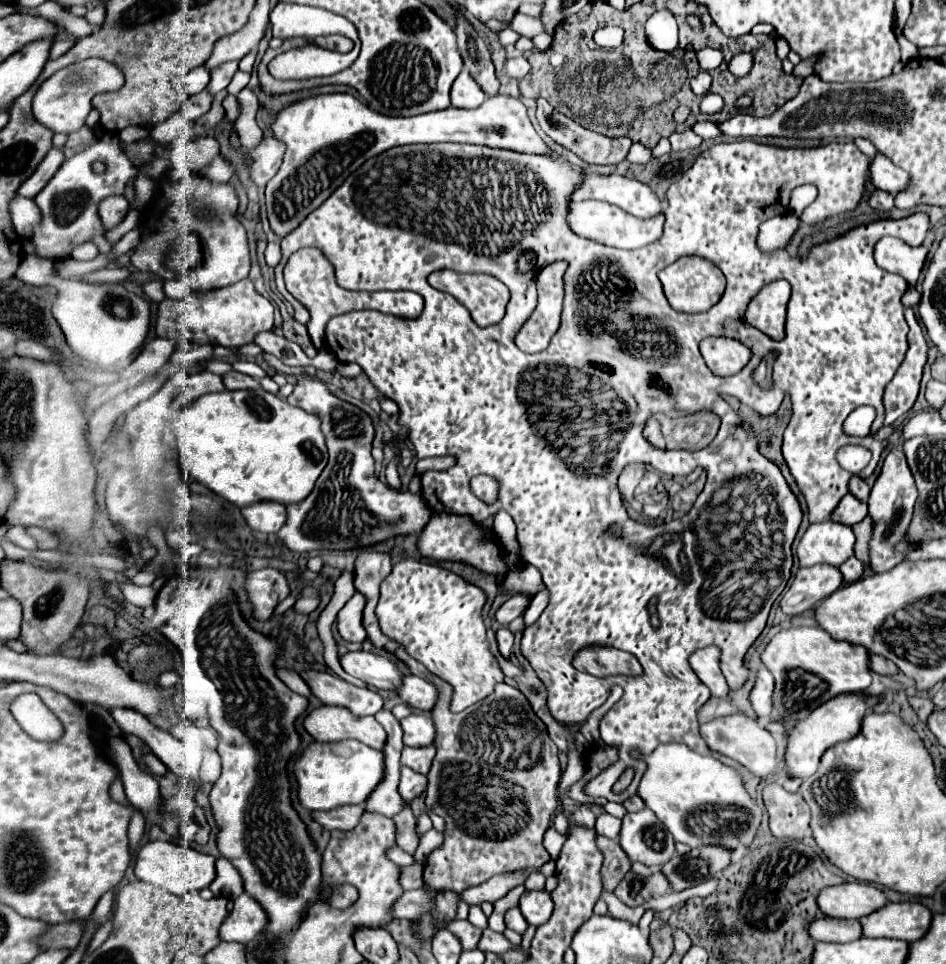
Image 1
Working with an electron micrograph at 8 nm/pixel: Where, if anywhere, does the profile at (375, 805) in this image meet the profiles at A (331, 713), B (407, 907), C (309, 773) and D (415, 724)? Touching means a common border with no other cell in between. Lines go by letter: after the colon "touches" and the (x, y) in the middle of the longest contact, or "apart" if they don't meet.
A: touches (384, 730)
B: apart
C: touches (381, 779)
D: touches (402, 733)

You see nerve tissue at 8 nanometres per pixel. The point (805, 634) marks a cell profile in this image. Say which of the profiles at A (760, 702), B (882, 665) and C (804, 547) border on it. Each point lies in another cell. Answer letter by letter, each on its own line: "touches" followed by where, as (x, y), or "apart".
A: touches (773, 685)
B: touches (869, 663)
C: apart

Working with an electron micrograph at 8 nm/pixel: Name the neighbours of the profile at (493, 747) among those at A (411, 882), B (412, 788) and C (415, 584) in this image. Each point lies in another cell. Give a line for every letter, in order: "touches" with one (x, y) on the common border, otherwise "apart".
A: touches (422, 874)
B: touches (427, 783)
C: touches (417, 659)

